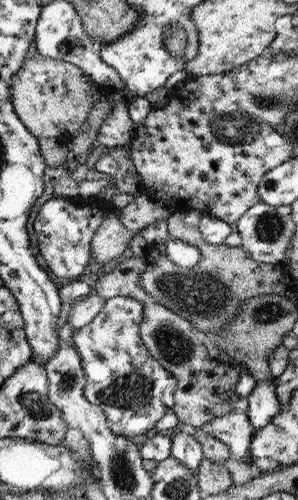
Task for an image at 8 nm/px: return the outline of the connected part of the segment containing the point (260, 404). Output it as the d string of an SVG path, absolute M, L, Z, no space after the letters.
M257 381L248 398L248 413L254 429L269 427L270 421L280 412L282 405L276 394L277 383Z

